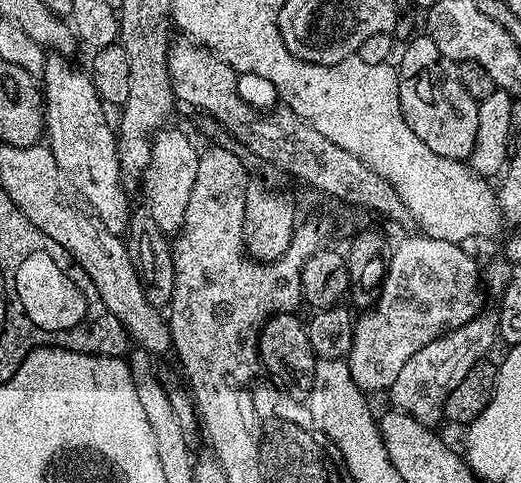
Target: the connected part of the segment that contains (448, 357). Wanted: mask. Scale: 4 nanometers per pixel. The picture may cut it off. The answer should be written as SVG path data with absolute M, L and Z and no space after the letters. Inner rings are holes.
M480 313L456 330L448 330L437 340L425 344L421 352L413 352L413 356L409 356L405 368L397 372L397 380L393 380L389 388L389 395L391 394L392 400L395 401L392 403L398 409L407 411L424 424L435 424L435 421L443 418L443 405L449 392L453 392L453 388L457 388L457 384L465 380L465 375L469 368L473 368L473 364L488 357L487 349L497 342L496 315L487 313Z

